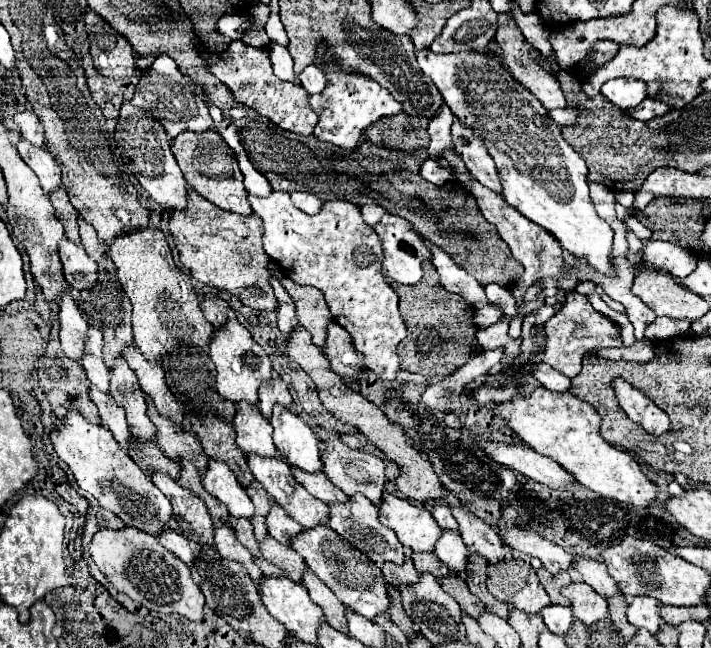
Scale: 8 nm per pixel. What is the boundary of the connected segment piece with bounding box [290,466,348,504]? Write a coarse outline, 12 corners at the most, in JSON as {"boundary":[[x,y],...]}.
{"boundary":[[292,468],[294,480],[314,498],[332,504],[346,502],[324,472]]}

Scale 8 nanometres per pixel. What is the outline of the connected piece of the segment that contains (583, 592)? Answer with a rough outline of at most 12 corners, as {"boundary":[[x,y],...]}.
{"boundary":[[570,582],[562,596],[586,626],[608,618],[606,598],[584,582]]}

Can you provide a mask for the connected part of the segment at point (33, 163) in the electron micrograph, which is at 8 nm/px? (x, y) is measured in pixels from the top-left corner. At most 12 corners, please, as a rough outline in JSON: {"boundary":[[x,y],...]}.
{"boundary":[[20,138],[20,158],[46,192],[62,184],[60,168],[44,146]]}

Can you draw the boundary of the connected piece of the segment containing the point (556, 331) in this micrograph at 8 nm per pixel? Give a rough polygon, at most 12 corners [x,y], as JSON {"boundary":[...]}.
{"boundary":[[568,294],[544,324],[542,360],[568,378],[586,350],[622,346],[618,328]]}

